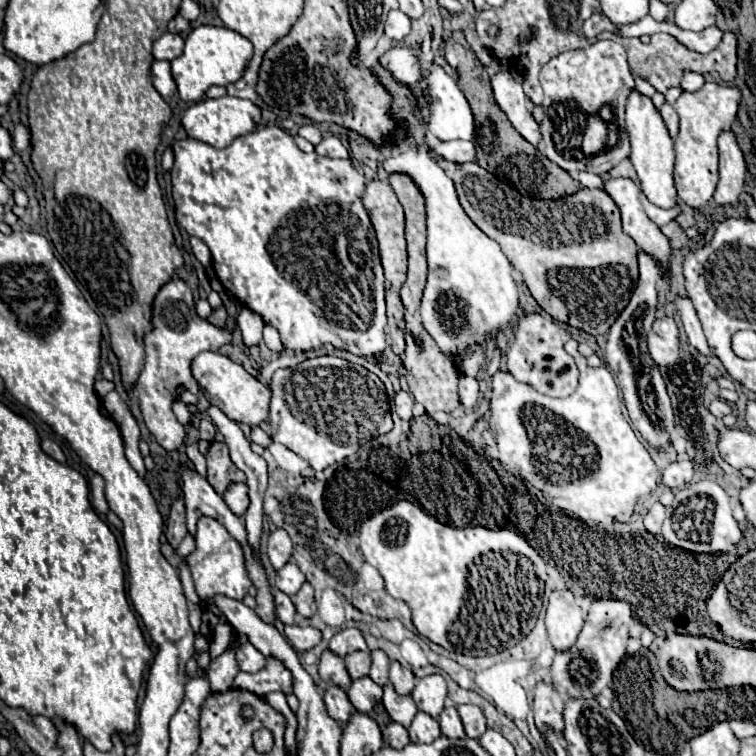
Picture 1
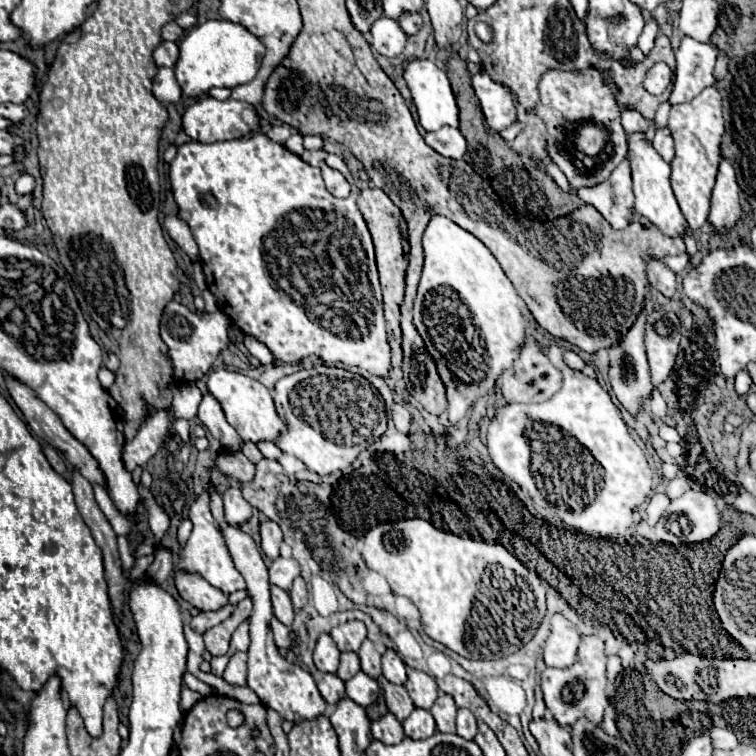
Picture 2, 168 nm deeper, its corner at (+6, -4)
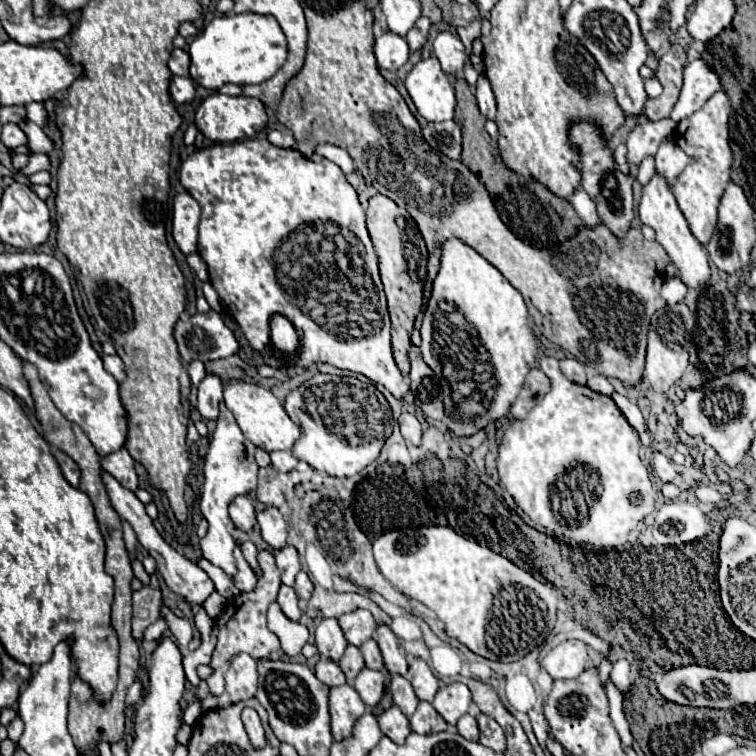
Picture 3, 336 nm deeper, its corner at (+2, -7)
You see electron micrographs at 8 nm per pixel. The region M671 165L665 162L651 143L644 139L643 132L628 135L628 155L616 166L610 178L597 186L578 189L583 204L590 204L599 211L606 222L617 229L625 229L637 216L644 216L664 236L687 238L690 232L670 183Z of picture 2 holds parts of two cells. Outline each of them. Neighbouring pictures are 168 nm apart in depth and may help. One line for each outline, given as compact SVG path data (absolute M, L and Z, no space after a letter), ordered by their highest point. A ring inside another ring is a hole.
M643 132L628 135L628 160L632 171L634 211L652 222L664 236L687 238L690 232L670 183L671 165L665 162L651 143L644 139Z
M628 157L616 166L610 178L604 182L597 186L579 188L578 197L583 204L590 204L597 209L613 228L625 229L636 218Z

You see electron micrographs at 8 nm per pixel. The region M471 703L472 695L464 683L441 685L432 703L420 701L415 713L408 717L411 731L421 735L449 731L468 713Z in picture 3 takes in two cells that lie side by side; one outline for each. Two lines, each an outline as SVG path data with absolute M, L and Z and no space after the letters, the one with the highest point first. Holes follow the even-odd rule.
M455 682L441 685L432 701L435 711L445 719L451 728L456 726L457 720L468 713L472 703L472 695L464 683Z
M420 701L415 713L408 718L411 731L417 734L431 735L451 729L445 719L435 711L433 704L428 701Z

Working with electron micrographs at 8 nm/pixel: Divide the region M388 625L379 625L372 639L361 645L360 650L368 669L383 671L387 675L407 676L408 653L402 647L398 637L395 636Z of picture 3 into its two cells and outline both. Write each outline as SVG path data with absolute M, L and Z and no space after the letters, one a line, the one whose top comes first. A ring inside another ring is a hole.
M379 625L372 639L377 642L381 650L387 675L407 676L408 653L402 647L398 637L395 636L388 625Z
M369 639L363 643L360 647L361 654L363 654L365 660L365 666L368 669L376 671L383 671L384 661L377 642L373 639Z

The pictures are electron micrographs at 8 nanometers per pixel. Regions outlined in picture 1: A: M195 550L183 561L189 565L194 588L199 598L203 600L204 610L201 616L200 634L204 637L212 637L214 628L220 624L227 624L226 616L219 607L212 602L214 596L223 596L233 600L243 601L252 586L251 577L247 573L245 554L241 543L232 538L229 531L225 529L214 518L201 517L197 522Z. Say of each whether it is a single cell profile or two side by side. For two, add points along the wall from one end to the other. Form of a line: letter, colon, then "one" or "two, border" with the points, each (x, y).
A: one

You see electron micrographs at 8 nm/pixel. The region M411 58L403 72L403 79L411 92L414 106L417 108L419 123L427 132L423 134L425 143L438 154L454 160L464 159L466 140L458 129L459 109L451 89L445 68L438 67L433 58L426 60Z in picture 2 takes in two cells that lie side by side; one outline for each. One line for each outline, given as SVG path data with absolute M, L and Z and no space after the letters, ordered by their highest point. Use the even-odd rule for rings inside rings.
M430 57L430 60L426 60L426 58L409 59L403 72L403 79L405 79L411 96L413 96L414 106L417 107L419 123L427 132L439 130L439 128L445 125L458 128L459 109L445 68L438 67L433 58Z
M442 126L439 130L425 132L425 143L438 154L454 160L464 159L466 154L466 140L458 128Z

